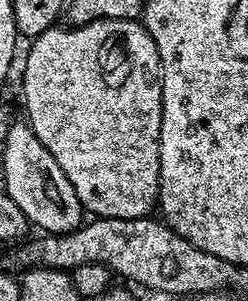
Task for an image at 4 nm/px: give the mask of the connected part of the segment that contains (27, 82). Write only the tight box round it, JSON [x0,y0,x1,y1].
[22,20,162,219]

